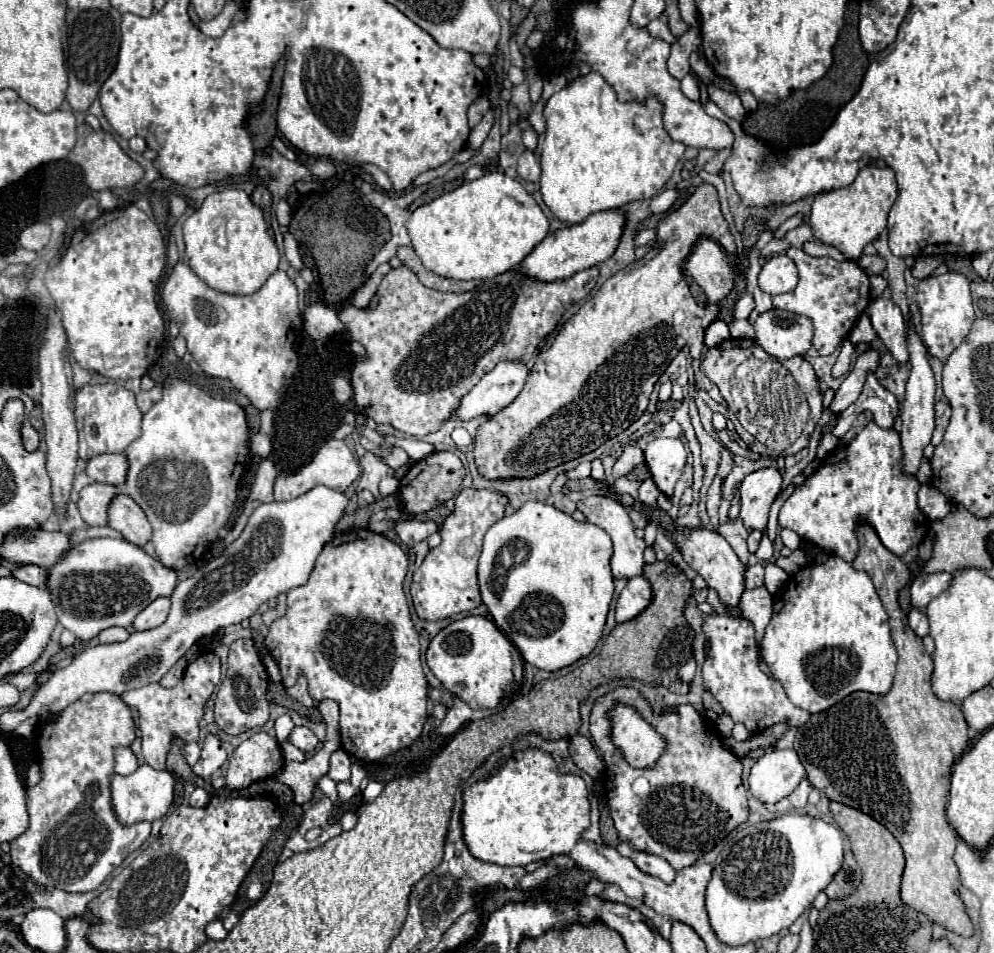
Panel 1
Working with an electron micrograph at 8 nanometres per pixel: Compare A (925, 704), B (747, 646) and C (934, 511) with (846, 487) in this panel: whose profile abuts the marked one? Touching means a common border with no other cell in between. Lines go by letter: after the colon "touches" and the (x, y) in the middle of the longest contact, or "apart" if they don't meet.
A: touches (880, 539)
B: apart
C: touches (918, 505)

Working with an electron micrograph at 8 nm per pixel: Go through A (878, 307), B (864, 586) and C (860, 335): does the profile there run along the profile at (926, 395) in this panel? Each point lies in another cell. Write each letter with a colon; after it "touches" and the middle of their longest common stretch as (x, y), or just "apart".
A: touches (907, 344)
B: apart
C: apart

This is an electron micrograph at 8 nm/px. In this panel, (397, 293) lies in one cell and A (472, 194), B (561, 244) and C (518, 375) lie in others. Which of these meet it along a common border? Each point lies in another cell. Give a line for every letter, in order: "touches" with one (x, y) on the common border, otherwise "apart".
A: touches (499, 274)
B: touches (558, 279)
C: touches (482, 377)

